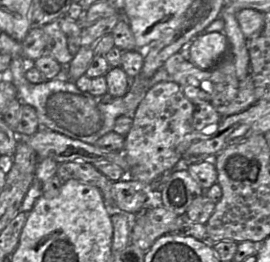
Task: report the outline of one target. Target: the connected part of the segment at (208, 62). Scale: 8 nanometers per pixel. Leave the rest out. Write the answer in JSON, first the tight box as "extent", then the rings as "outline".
{"extent":[187,32,229,70],"outline":[[[223,32],[199,34],[188,46],[187,56],[203,70],[211,70],[228,52],[229,44]]]}

